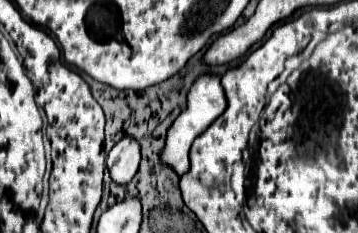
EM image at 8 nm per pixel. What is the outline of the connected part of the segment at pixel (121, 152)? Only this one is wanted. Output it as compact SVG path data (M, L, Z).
M131 137L119 139L107 157L107 167L111 171L113 181L115 183L131 181L139 169L139 159L141 159L141 147L137 139Z

